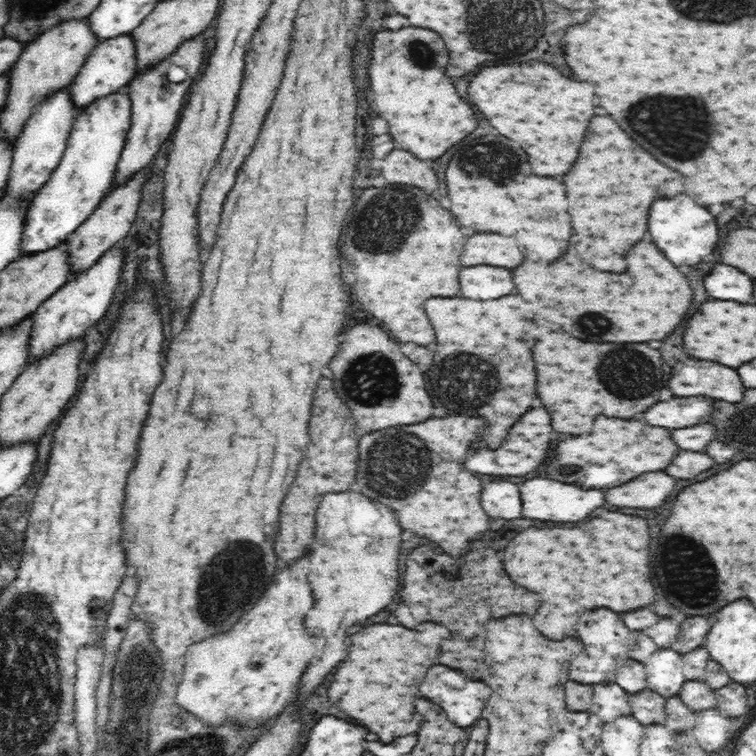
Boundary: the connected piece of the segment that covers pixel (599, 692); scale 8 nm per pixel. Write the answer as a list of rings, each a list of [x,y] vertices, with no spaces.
[[[598,684],[594,686],[594,704],[590,708],[602,722],[612,722],[618,716],[628,716],[631,708],[628,694],[618,684]]]

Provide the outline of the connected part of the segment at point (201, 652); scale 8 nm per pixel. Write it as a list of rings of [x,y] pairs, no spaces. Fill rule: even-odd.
[[[300,558],[288,564],[286,570],[274,574],[276,580],[266,588],[256,606],[246,614],[242,614],[242,618],[230,630],[190,646],[190,650],[186,652],[186,666],[182,674],[184,680],[176,696],[178,706],[198,716],[208,726],[220,726],[232,722],[244,728],[256,728],[274,718],[276,714],[280,714],[286,702],[294,700],[300,676],[304,674],[310,658],[314,656],[314,640],[306,636],[302,626],[304,616],[314,604],[312,590],[306,580],[308,572],[310,572],[308,558]]]

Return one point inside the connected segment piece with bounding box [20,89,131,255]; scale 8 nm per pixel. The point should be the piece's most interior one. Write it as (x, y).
(84, 176)

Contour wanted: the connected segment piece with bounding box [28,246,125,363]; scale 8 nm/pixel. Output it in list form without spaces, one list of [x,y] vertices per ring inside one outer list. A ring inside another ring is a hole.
[[[112,246],[88,270],[73,275],[70,281],[66,282],[60,290],[56,290],[55,294],[36,310],[32,315],[33,323],[29,330],[28,363],[52,354],[54,348],[84,336],[88,328],[94,327],[109,310],[117,286],[123,283],[121,274],[124,261],[125,254],[120,252],[119,246]]]

